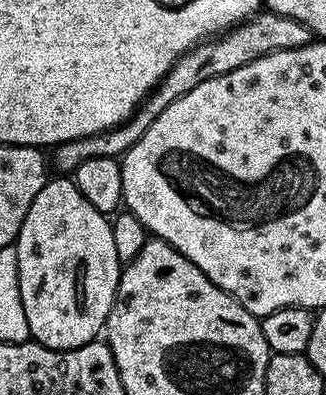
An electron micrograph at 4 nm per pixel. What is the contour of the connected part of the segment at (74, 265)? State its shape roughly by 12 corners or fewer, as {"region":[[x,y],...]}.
{"region":[[50,177],[16,240],[32,341],[98,341],[123,263],[113,223]]}

